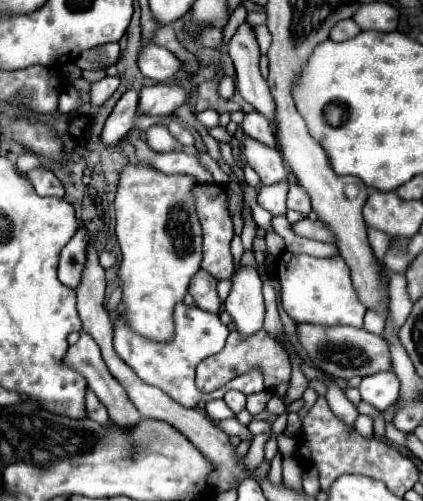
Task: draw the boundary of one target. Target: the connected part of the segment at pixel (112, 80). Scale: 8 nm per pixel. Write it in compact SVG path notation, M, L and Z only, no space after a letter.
M108 75L104 79L92 83L92 89L90 89L90 105L102 105L118 89L118 83L120 83L118 77L108 77Z

